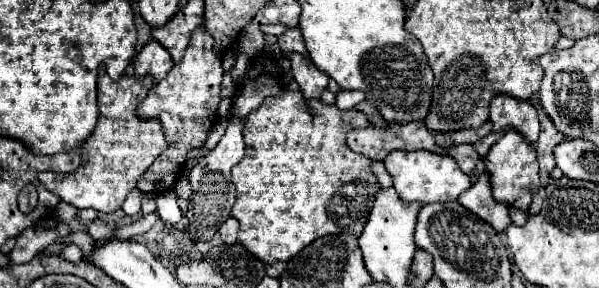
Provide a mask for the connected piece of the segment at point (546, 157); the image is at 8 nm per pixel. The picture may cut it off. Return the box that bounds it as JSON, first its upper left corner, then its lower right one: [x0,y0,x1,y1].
[535,103,565,177]

